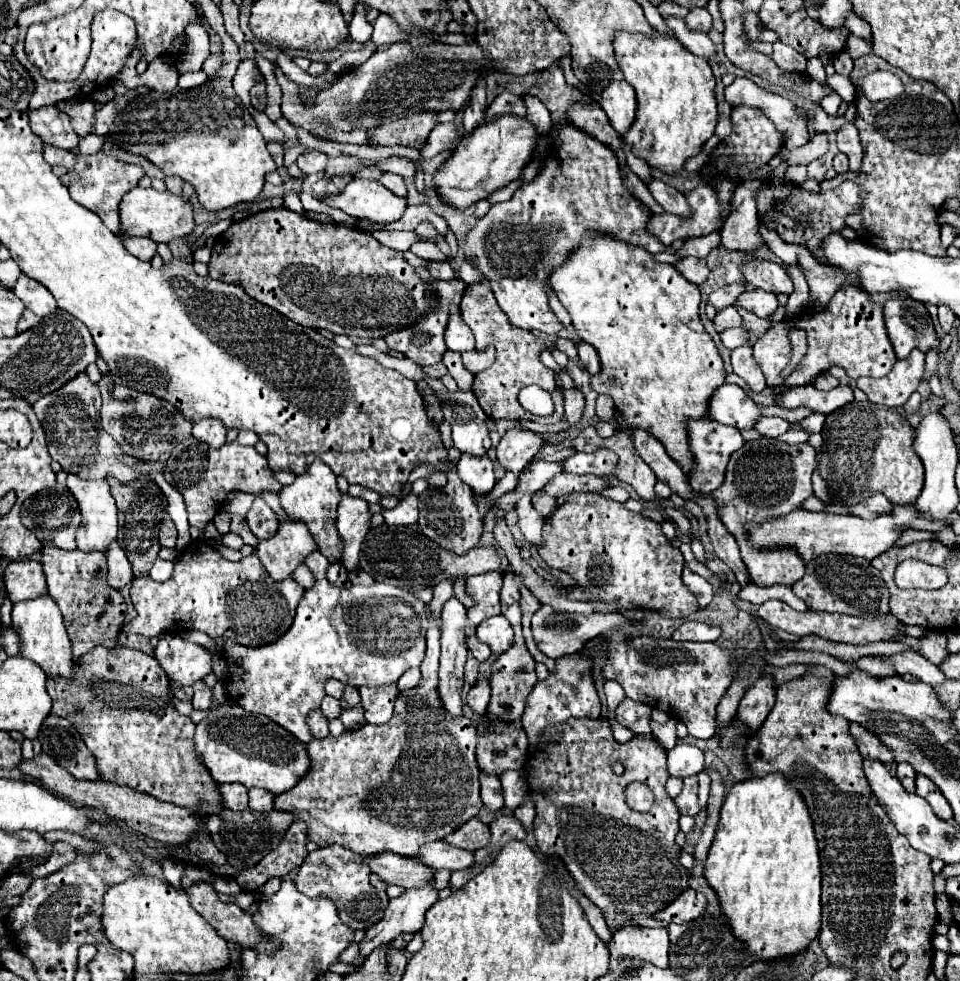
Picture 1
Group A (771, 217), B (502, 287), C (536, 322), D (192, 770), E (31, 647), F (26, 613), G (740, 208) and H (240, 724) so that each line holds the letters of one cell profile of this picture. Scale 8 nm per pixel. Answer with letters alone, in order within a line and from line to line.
A
B C
D
E F
G
H

